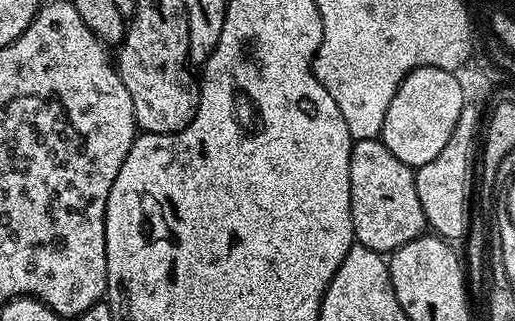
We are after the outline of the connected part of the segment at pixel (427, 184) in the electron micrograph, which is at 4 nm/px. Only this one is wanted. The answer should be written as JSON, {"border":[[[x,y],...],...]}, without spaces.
{"border":[[[460,112],[461,121],[452,132],[452,138],[440,151],[436,160],[428,160],[428,164],[414,170],[416,180],[416,196],[420,196],[420,208],[424,208],[427,227],[437,237],[447,242],[457,243],[457,238],[465,239],[470,232],[472,214],[470,214],[470,198],[475,197],[476,183],[476,144],[473,141],[474,112]]]}

